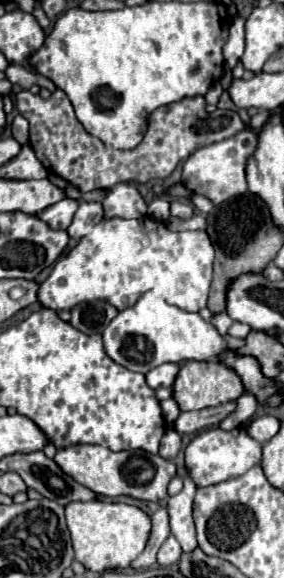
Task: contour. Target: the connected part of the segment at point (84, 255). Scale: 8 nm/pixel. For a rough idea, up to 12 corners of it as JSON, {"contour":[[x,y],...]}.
{"contour":[[153,217],[103,219],[53,267],[53,311],[145,291],[207,305],[205,231]]}

